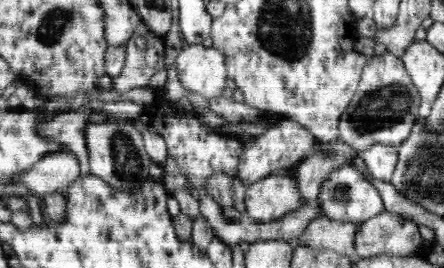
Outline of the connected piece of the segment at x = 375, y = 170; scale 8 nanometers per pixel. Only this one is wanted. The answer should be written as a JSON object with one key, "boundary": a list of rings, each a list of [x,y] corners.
{"boundary":[[[374,144],[358,155],[364,160],[368,172],[378,180],[390,182],[398,163],[397,146]]]}

